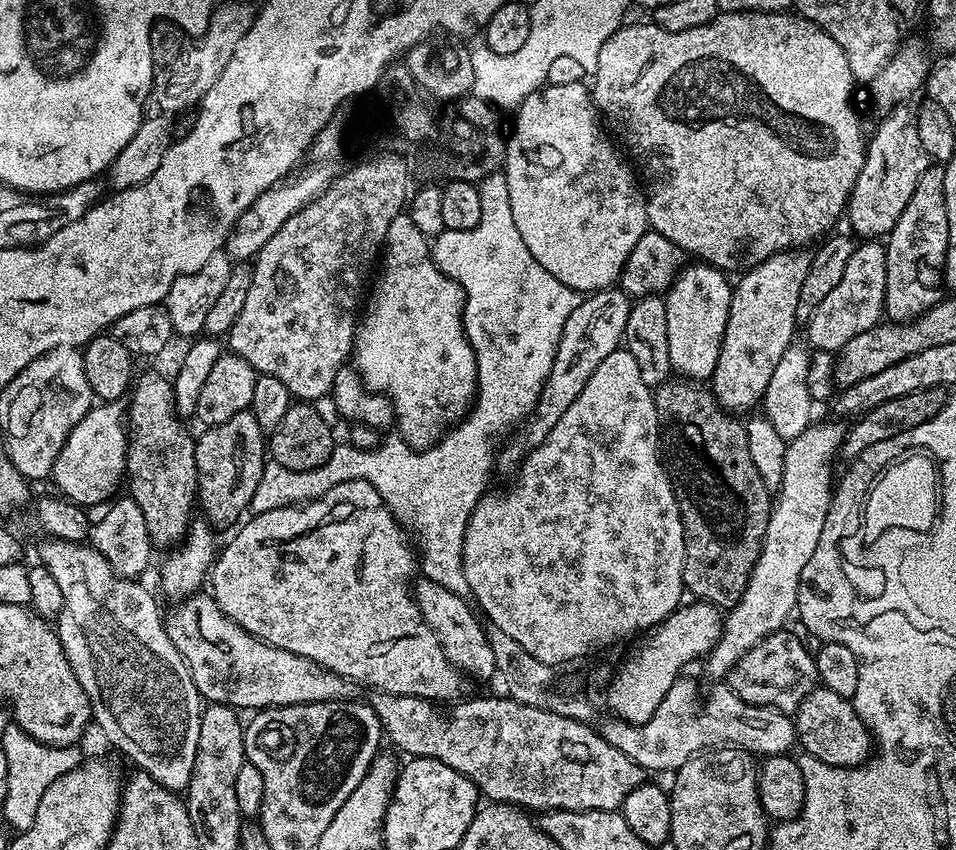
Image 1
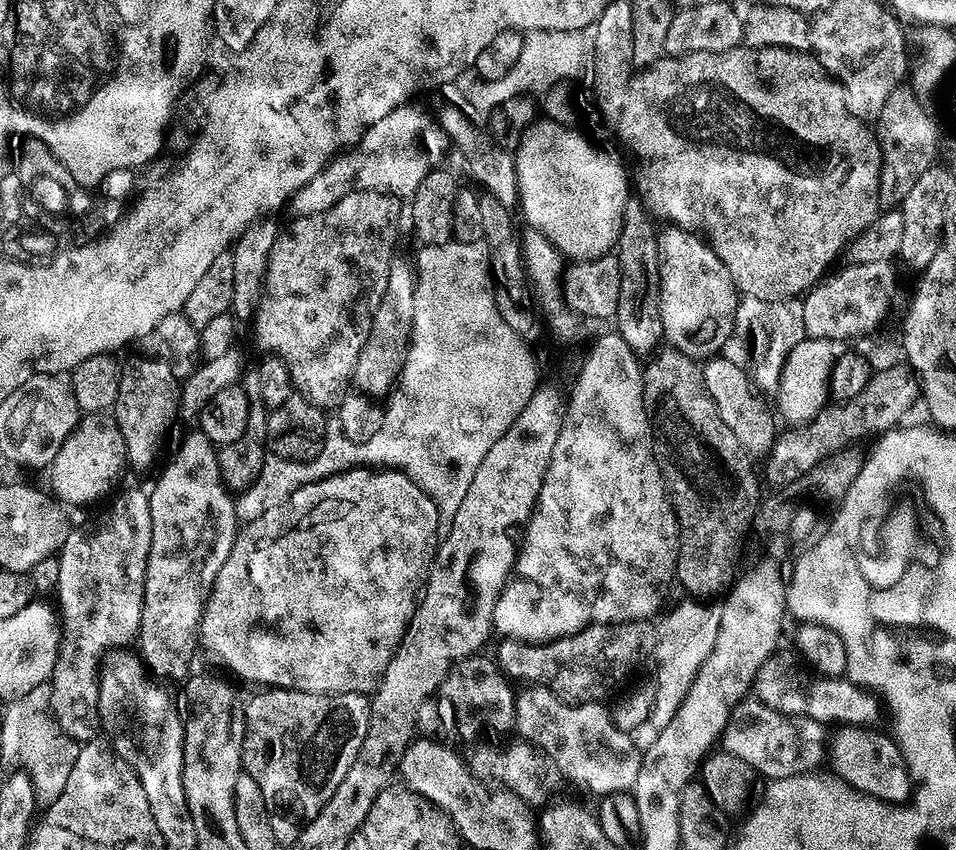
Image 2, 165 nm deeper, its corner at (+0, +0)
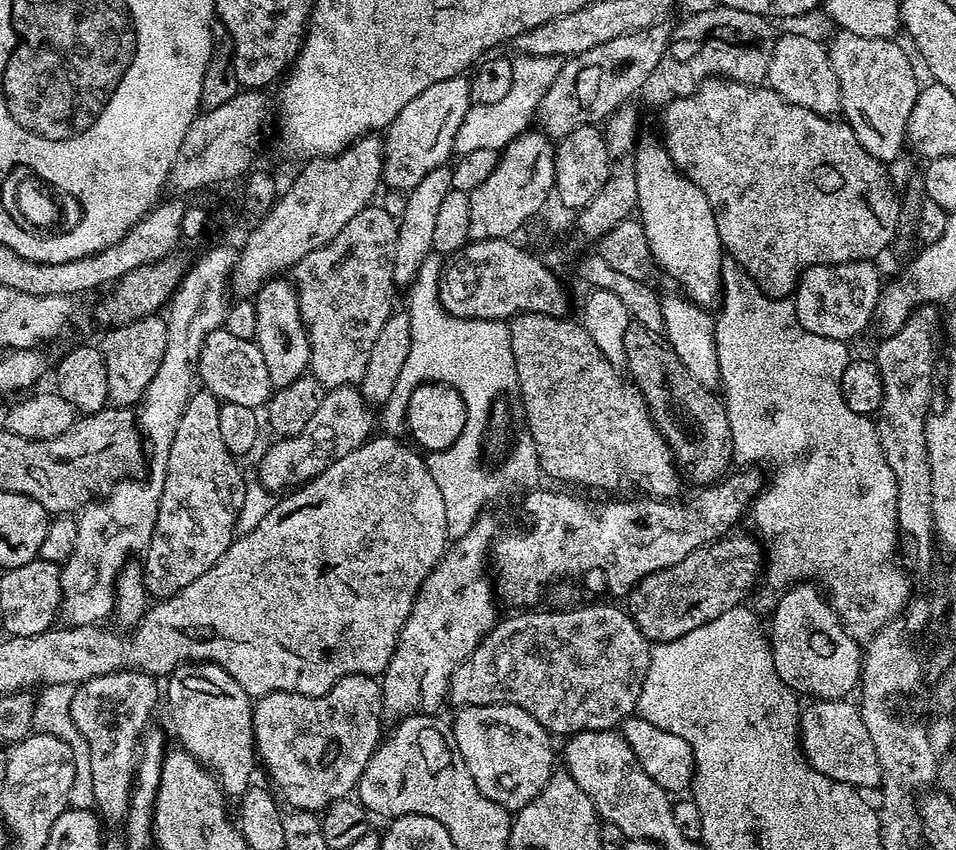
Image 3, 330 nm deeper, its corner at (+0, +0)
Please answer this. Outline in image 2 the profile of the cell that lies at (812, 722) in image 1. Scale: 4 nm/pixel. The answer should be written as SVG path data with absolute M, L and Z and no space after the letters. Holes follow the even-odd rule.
M844 726L832 740L832 764L836 767L835 775L839 779L868 792L891 804L905 803L914 791L912 776L908 772L908 763L900 753L900 745L891 735L883 736L880 732L868 732L864 726Z

